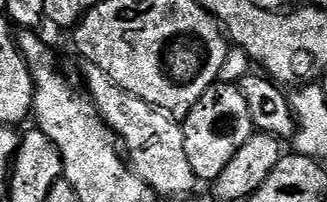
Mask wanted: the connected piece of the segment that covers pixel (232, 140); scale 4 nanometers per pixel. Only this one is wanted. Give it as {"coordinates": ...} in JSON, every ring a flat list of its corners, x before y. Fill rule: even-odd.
{"coordinates":[[217,82,183,117,182,127,186,138,186,158,201,181,215,182,218,174,226,170,230,158,246,146,246,142,257,131,250,118,250,106,242,90,232,82]]}

